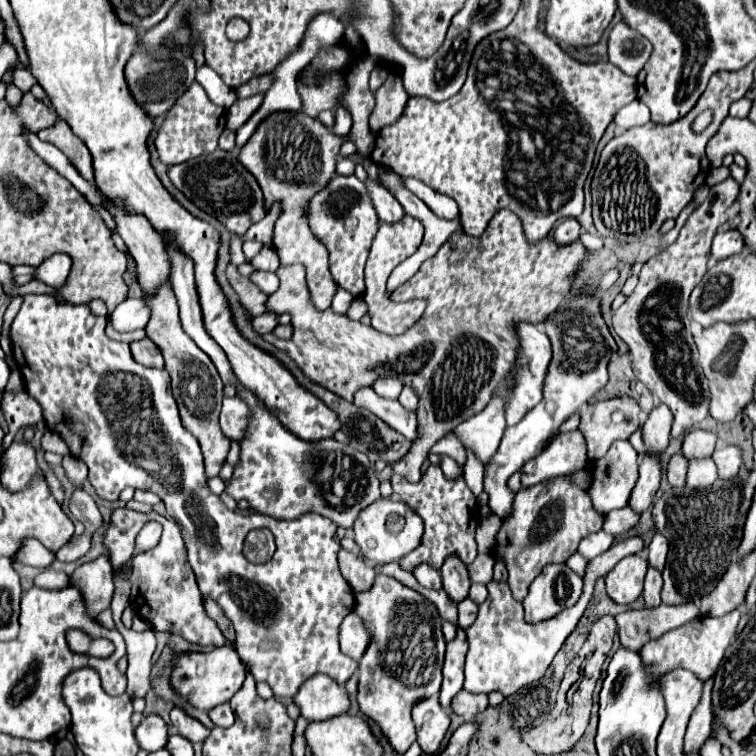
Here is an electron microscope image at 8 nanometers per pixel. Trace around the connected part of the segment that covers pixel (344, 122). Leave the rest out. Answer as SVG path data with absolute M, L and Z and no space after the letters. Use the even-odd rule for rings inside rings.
M338 106L338 108L336 108L336 124L334 124L332 132L344 136L344 134L348 134L350 128L352 128L352 116L350 116L350 112L348 112L346 108Z

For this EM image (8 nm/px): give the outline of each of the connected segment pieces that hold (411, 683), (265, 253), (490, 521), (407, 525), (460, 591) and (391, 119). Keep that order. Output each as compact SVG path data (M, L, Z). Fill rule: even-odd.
M376 576L372 590L356 596L356 614L364 618L368 632L372 634L372 646L368 646L360 660L360 684L358 704L360 710L372 718L388 736L396 752L404 754L416 740L416 726L412 720L412 708L416 702L426 700L440 692L440 676L444 664L444 634L436 606L424 596L414 600L412 590L404 594L404 586L394 586L392 578ZM400 606L412 606L398 612Z
M264 246L264 250L250 260L250 264L256 268L256 270L268 270L268 272L276 272L278 266L280 266L280 260L278 260L278 254L274 252L272 246Z
M492 516L492 518L486 518L480 522L478 530L476 530L476 542L478 542L478 552L492 552L494 544L496 544L496 534L502 526L502 520Z
M380 498L372 506L360 512L360 518L354 522L354 540L360 546L360 552L366 560L374 564L388 564L398 562L402 556L410 554L414 548L420 546L420 538L424 534L422 518L402 500L394 498Z
M452 554L446 558L440 572L442 572L442 580L444 580L444 590L448 592L448 596L454 602L464 600L468 596L468 588L472 584L466 564L456 554Z
M390 74L386 82L376 90L376 106L370 114L370 130L380 132L384 126L394 124L408 102L408 94L404 94L400 86L400 76Z

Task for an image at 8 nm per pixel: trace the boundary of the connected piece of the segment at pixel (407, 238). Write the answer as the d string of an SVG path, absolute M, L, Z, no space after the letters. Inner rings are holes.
M406 214L404 222L396 222L396 226L382 224L374 238L370 258L366 262L366 292L362 298L368 304L368 314L372 318L372 326L378 332L398 336L398 334L406 332L412 326L412 322L418 322L426 310L426 300L412 300L412 302L398 304L398 302L392 302L390 294L386 292L386 280L388 280L390 272L418 250L418 246L422 242L422 234L424 234L424 226L420 226L420 222L416 218Z

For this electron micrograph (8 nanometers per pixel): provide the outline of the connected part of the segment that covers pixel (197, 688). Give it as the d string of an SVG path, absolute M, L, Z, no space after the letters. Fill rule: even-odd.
M228 642L212 652L198 652L198 654L176 654L174 658L174 672L172 672L172 686L188 698L200 710L212 710L218 704L228 702L244 684L246 668L238 658L234 644Z

